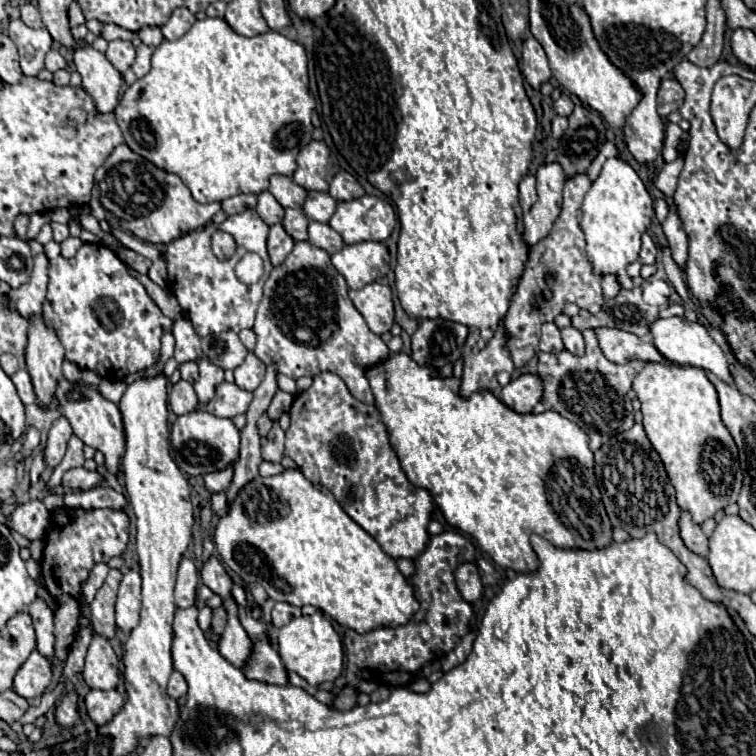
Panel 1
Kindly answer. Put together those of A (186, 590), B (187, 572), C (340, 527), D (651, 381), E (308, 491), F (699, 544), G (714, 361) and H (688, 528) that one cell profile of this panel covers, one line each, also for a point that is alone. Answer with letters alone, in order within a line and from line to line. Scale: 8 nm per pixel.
A B
C E
D
F H
G

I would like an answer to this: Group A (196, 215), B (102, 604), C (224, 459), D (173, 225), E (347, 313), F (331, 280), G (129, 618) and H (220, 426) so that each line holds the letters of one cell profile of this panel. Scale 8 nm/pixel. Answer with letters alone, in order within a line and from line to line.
A D
B
C H
E F
G

